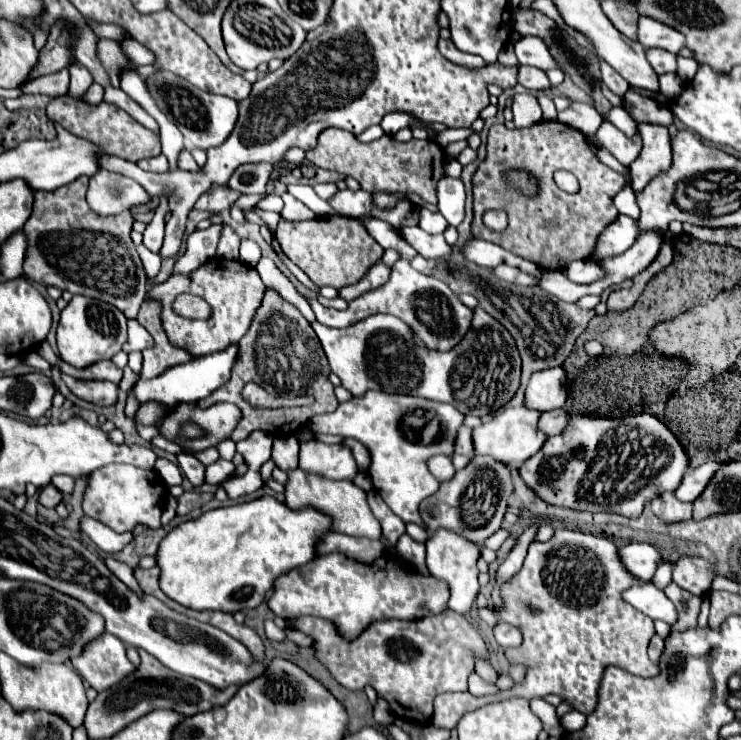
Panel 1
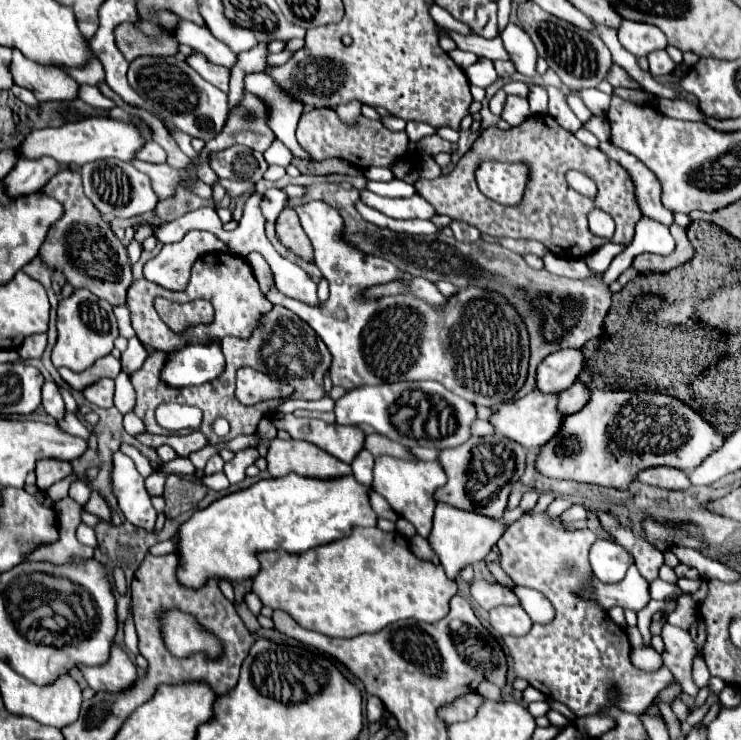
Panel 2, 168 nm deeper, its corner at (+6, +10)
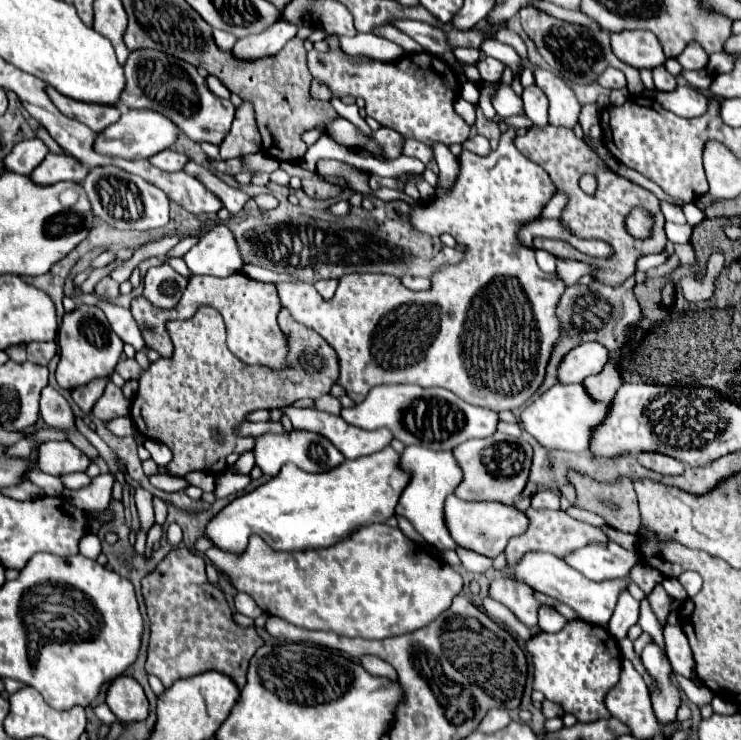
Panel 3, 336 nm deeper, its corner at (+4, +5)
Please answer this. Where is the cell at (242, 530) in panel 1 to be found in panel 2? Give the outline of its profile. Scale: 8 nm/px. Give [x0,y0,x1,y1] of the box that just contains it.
[176,474,376,590]

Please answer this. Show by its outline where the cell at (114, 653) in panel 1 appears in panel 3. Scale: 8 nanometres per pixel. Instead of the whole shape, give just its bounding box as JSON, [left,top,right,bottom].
[106,677,150,723]

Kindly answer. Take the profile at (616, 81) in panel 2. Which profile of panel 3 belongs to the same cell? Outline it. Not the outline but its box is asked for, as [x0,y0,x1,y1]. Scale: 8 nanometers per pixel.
[598,67,626,89]

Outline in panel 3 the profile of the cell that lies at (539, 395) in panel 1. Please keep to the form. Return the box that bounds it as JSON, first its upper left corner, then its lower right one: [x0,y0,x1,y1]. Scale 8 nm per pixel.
[558,343,610,383]

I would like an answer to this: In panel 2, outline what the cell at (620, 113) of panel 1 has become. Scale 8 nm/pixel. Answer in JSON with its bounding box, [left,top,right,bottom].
[574,88,610,116]

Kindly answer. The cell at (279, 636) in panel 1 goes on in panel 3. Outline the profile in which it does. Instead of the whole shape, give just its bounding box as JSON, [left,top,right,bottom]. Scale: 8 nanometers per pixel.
[234,593,264,619]

